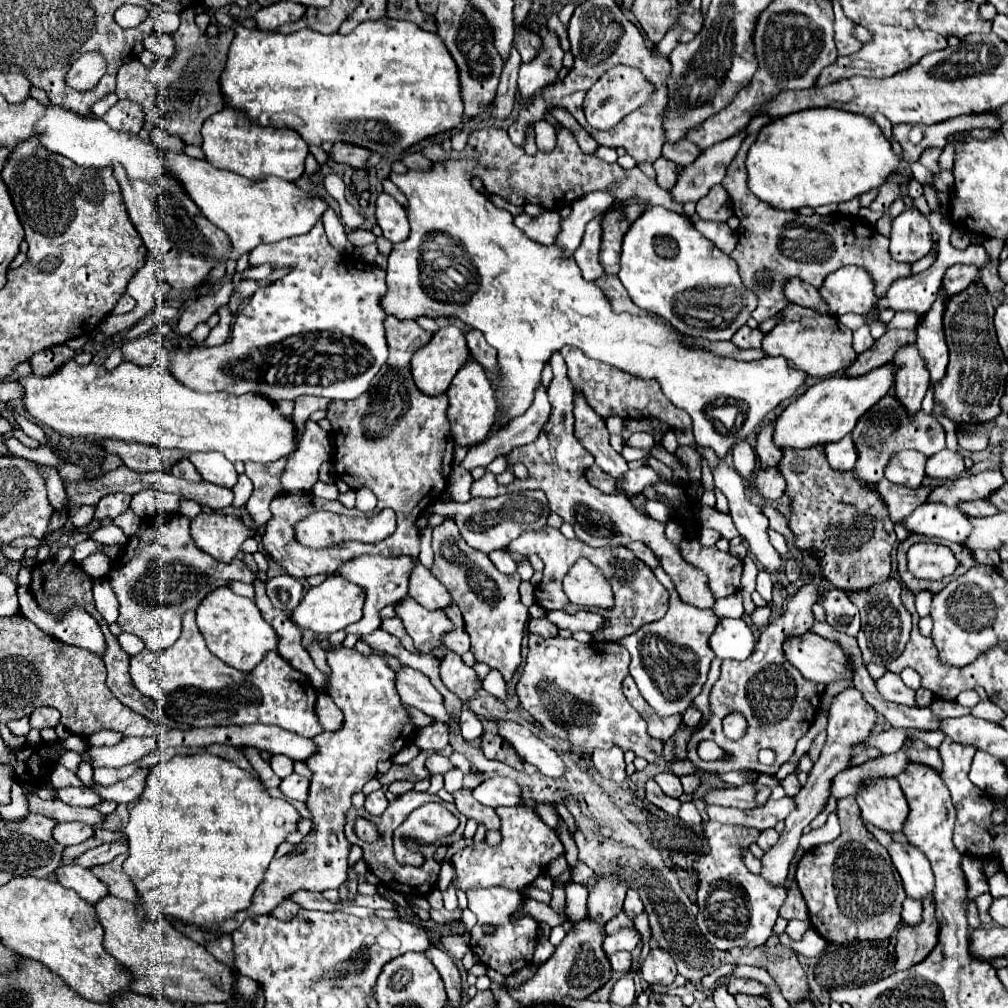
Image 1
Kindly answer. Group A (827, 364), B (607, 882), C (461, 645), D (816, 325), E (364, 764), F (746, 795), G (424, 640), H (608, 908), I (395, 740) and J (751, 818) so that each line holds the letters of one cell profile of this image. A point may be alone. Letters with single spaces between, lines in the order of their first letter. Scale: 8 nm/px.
A D
B H
C
E I
F
G
J

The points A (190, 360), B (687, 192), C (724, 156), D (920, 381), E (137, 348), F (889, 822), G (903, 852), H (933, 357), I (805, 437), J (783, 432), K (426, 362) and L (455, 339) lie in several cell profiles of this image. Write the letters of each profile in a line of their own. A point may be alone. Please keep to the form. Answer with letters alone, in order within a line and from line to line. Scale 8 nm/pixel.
A
B C
D
E
F
G
H
I J
K L

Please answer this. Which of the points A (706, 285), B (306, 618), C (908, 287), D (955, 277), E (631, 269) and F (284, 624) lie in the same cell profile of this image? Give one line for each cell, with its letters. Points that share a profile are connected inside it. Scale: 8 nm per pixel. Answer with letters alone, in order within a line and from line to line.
A E
B
C
D
F

